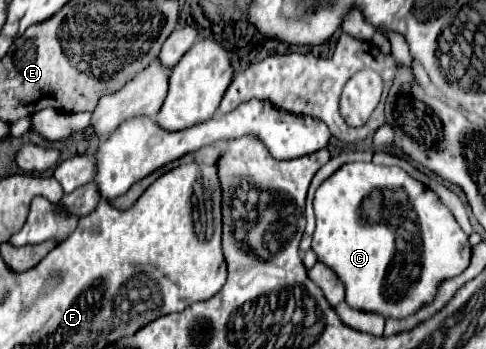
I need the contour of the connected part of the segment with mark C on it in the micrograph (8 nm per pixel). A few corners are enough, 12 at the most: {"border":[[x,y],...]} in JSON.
{"border":[[346,163],[312,249],[354,309],[406,317],[470,263],[400,167]]}

